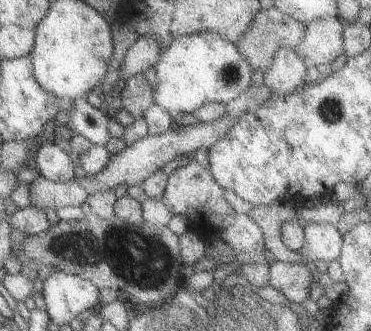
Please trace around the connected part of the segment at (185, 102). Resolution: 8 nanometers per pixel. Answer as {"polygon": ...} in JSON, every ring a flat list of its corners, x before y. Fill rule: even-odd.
{"polygon":[[215,32,183,35,169,43,153,64,155,81,151,87,153,104,165,108,171,118,187,114,212,102,224,104,237,98,251,80,253,68,237,52,235,43]]}

